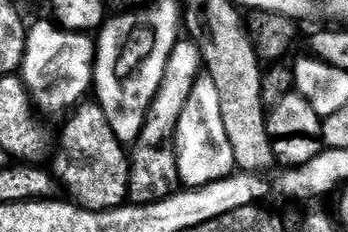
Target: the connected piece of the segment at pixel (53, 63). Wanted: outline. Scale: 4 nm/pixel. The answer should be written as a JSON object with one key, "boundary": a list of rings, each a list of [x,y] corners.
{"boundary":[[[50,19],[40,21],[28,29],[24,62],[20,65],[18,73],[24,78],[24,85],[28,88],[33,106],[41,114],[67,114],[87,98],[84,97],[87,93],[89,96],[94,85],[95,64],[96,41],[87,32],[63,28]]]}

